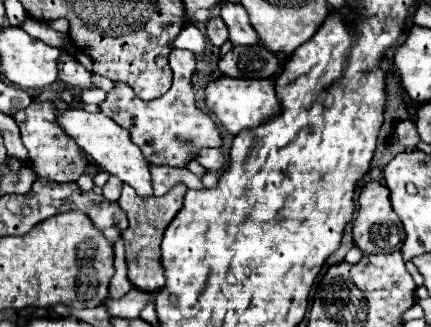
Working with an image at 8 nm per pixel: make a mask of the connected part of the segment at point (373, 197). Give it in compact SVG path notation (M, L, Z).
M367 182L359 194L359 212L353 224L353 240L363 254L381 254L381 252L397 252L403 246L405 230L399 216L391 208L389 188L381 182Z

